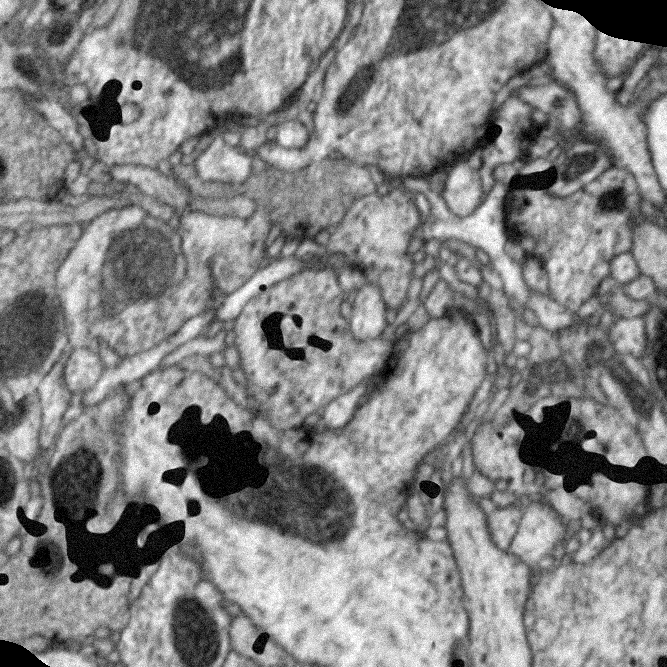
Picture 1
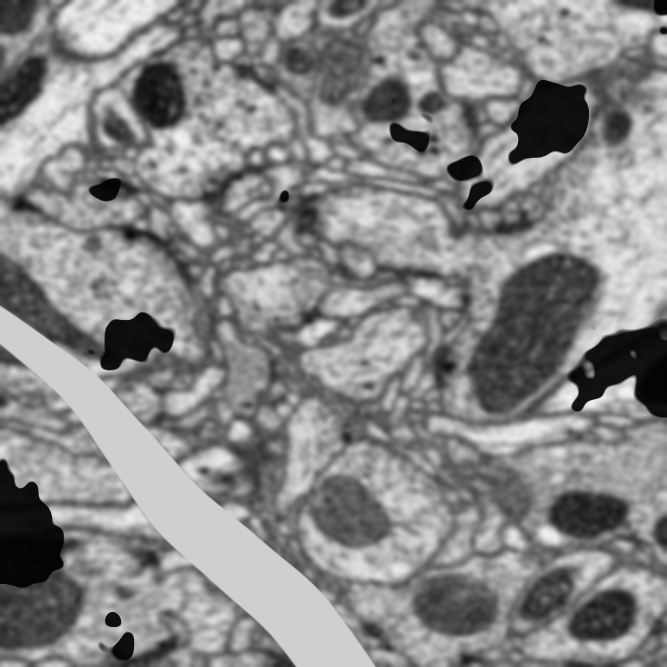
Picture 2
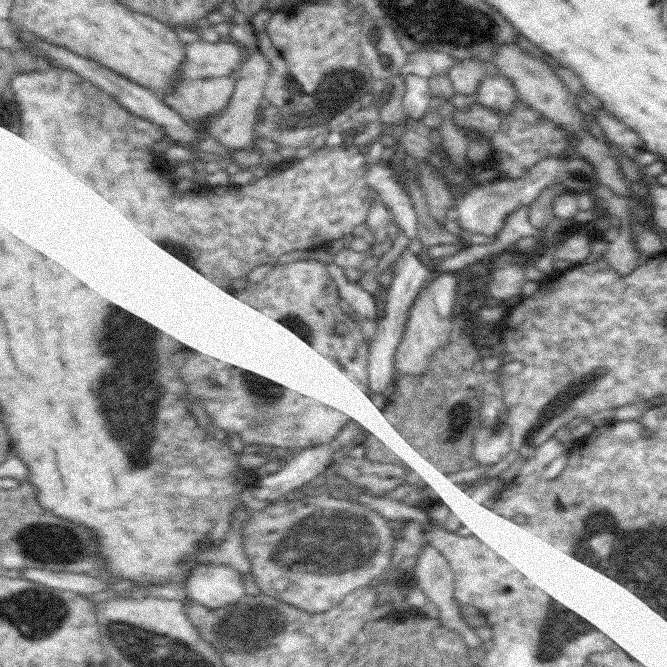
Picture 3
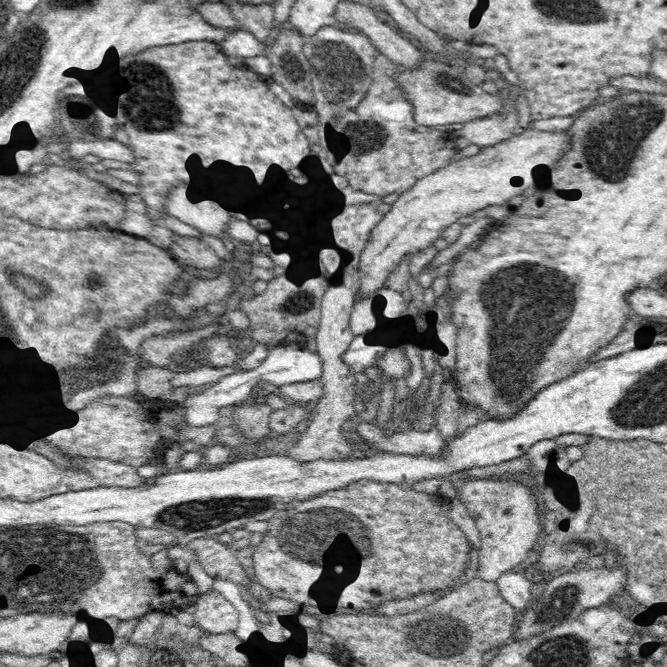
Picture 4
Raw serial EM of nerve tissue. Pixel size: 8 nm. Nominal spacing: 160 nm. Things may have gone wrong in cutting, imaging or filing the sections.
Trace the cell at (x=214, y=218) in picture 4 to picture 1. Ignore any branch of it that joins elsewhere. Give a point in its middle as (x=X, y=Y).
(x=461, y=190)

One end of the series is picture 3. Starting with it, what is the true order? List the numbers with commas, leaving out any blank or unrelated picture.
3, 1, 2, 4

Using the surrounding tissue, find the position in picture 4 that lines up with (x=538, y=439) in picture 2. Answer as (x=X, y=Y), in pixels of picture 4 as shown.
(x=529, y=464)

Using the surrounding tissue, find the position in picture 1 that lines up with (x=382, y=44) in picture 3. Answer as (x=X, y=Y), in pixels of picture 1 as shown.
(x=628, y=379)

